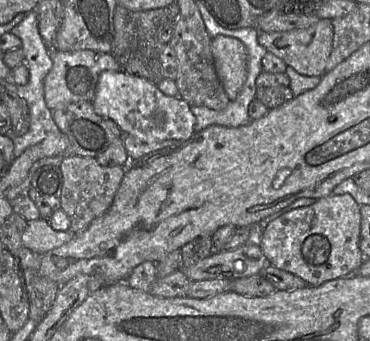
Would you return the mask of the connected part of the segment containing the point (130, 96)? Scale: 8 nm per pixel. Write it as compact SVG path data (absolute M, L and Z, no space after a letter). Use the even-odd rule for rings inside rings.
M121 69L100 74L92 104L96 114L114 121L123 135L132 135L145 143L184 141L195 133L196 117L185 100L179 95L167 96L155 83Z

